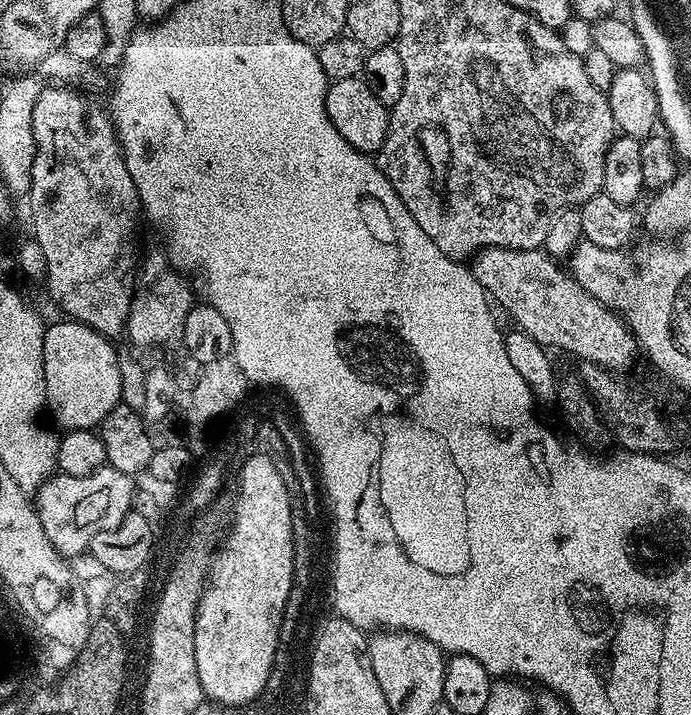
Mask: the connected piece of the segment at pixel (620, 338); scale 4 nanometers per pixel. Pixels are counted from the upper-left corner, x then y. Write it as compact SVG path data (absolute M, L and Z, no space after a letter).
M481 248L479 252L476 253L474 259L471 261L470 267L474 278L480 285L484 288L485 293L493 301L496 300L500 303L500 308L513 320L515 327L521 332L530 334L530 338L534 338L540 344L543 344L545 349L553 350L552 348L561 348L564 352L569 352L572 356L577 356L577 361L583 362L585 364L596 364L600 368L605 368L608 372L614 372L617 374L627 373L627 368L631 366L636 360L636 352L638 356L638 345L636 343L636 337L632 335L631 330L628 329L627 324L620 319L616 313L611 312L606 306L602 306L602 302L598 302L598 298L594 298L586 290L582 290L582 286L578 286L578 282L572 276L571 271L559 268L557 261L553 257L549 256L547 252L541 250L540 248L535 248L534 250L510 250L509 248Z

